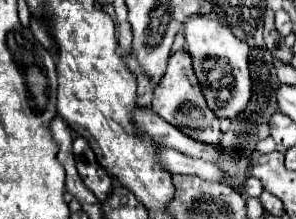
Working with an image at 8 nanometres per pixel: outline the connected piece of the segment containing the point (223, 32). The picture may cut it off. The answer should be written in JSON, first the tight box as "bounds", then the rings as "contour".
{"bounds":[185,17,251,119],"contour":[[[195,17],[185,25],[187,53],[193,59],[199,85],[203,89],[207,105],[219,119],[233,119],[243,113],[251,97],[251,75],[249,75],[249,45],[237,39],[229,27],[207,17]]]}

